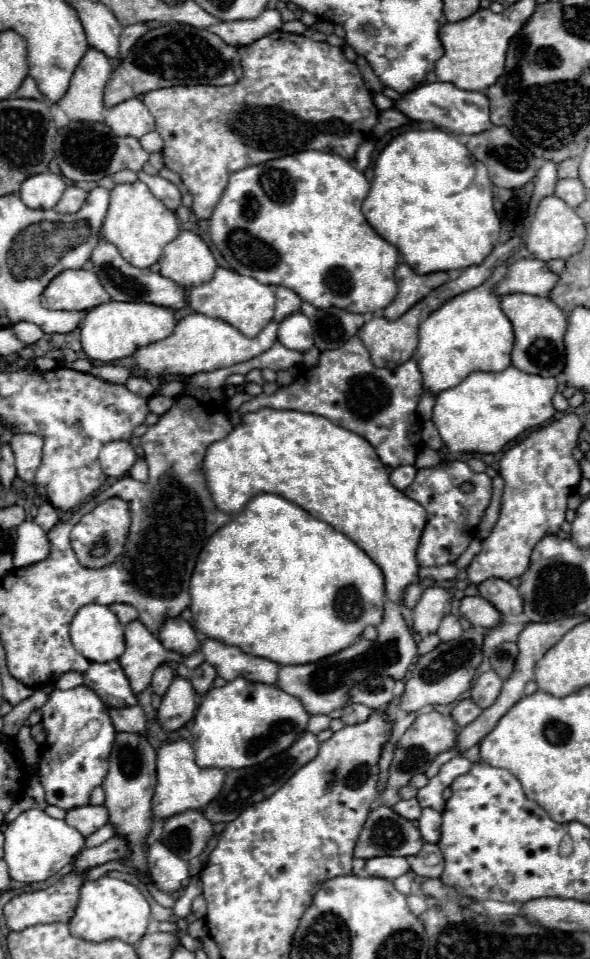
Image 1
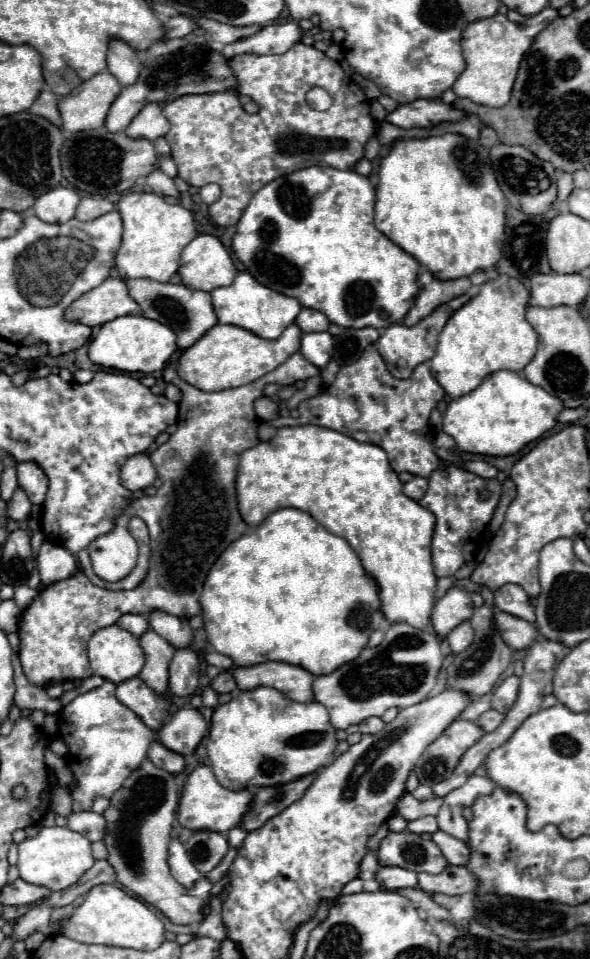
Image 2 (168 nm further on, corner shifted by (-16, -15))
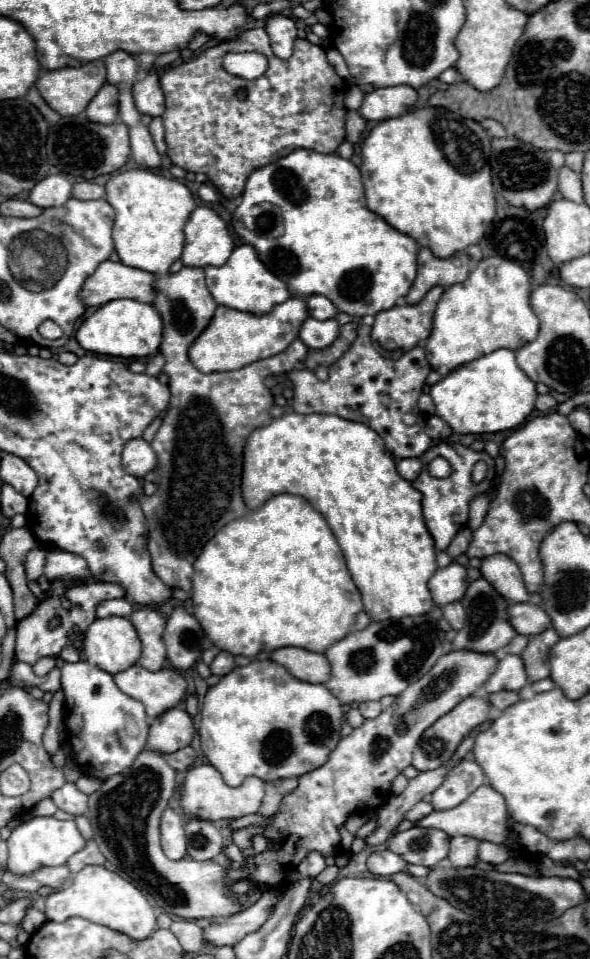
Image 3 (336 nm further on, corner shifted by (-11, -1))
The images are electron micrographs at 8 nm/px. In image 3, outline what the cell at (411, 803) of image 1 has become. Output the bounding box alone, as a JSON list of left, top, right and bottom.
[405,801,433,821]

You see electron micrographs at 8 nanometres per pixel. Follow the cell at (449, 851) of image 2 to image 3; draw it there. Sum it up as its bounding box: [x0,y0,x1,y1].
[449,837,477,867]

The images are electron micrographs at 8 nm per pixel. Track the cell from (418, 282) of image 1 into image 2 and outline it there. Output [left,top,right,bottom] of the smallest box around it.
[404,271,472,325]

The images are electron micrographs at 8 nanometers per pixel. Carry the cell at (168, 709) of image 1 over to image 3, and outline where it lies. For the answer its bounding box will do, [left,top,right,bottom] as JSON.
[147,707,195,753]

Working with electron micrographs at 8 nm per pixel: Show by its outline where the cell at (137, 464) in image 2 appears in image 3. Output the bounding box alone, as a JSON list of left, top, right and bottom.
[123,439,157,477]

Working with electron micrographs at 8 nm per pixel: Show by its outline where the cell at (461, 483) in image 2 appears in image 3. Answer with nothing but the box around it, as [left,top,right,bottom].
[413,443,495,551]

